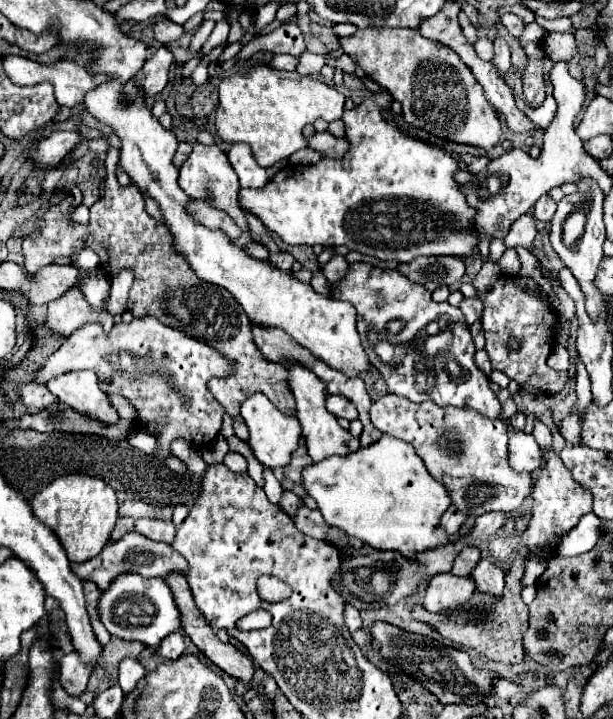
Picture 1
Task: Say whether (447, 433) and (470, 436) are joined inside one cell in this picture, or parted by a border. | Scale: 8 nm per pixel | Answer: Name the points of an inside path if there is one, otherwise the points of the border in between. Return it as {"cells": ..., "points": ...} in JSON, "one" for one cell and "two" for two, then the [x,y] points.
{"cells":"one","points":[[458,436]]}

